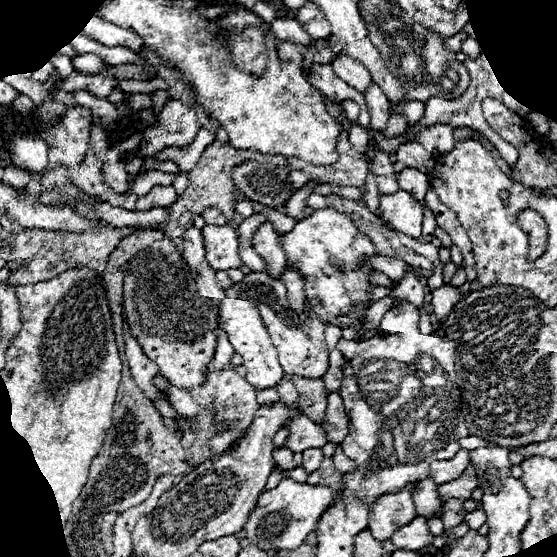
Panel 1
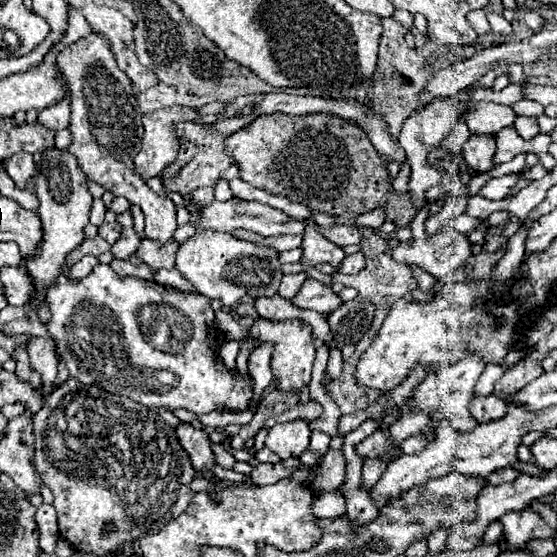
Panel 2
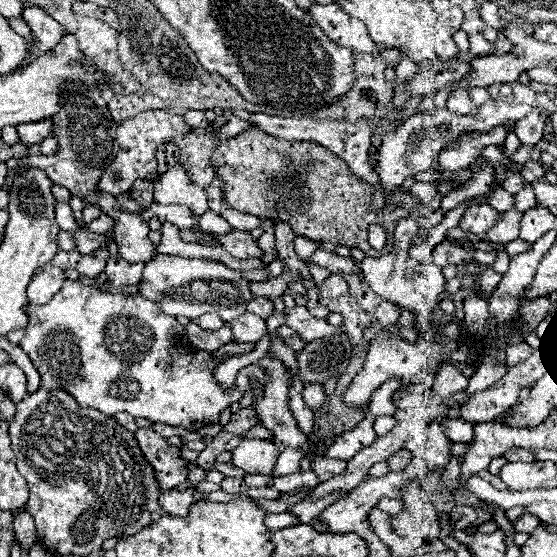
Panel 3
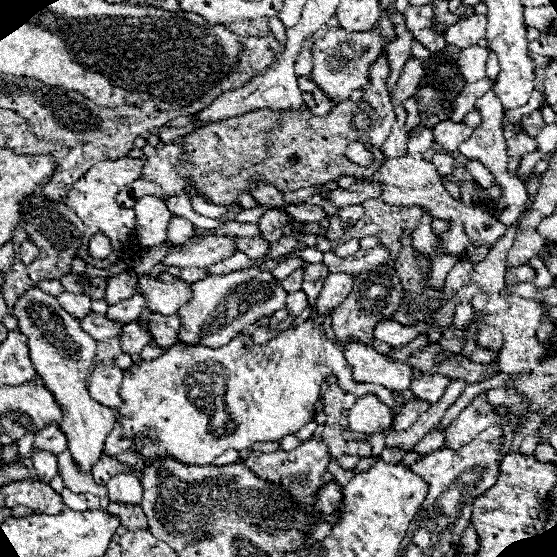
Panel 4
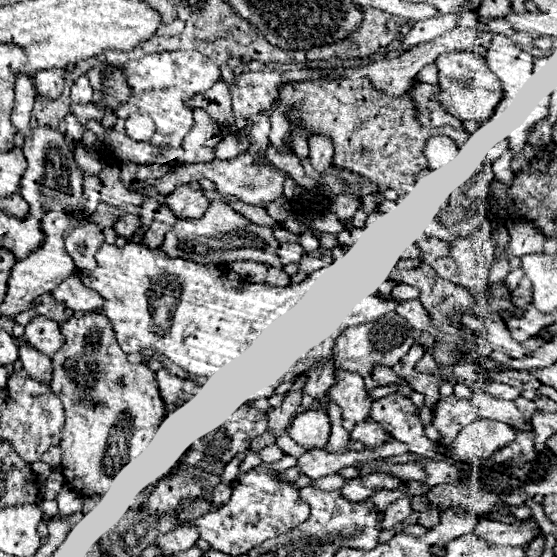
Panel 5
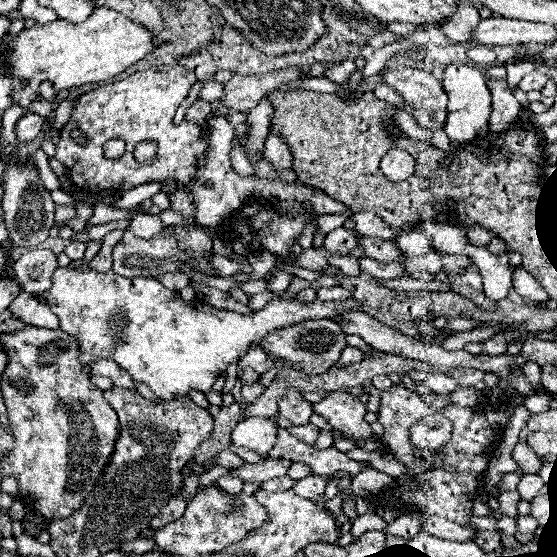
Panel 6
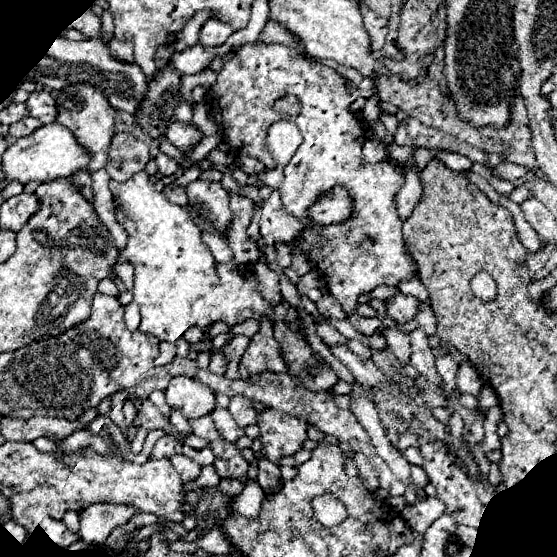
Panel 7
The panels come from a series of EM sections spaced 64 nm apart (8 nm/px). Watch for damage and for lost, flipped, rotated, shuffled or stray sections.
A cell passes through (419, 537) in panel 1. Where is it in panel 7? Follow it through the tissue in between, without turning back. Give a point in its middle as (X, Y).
(13, 113)

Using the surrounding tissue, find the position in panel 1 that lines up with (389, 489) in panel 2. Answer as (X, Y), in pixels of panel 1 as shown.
(409, 94)

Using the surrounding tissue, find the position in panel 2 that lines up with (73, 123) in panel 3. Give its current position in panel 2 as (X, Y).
(96, 113)

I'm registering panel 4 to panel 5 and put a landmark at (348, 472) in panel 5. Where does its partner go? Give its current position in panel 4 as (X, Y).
(432, 434)

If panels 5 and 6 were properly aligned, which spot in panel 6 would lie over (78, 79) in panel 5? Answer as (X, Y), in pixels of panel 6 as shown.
(55, 113)

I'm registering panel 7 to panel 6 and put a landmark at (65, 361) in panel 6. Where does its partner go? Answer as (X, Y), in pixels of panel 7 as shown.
(88, 251)

